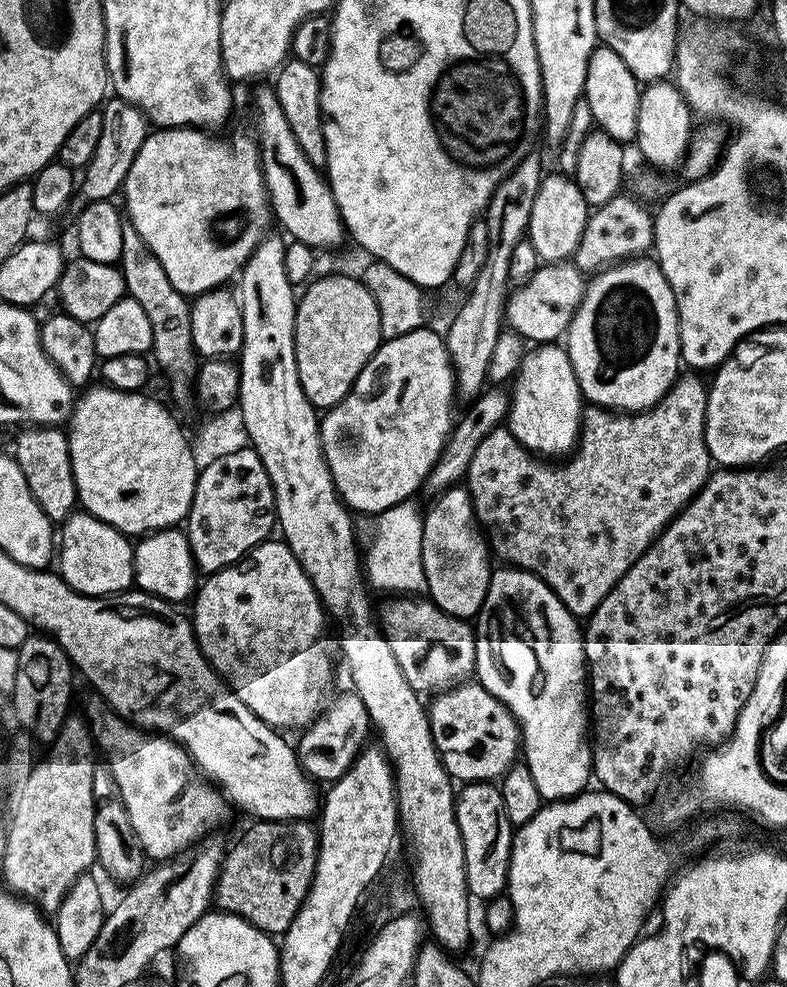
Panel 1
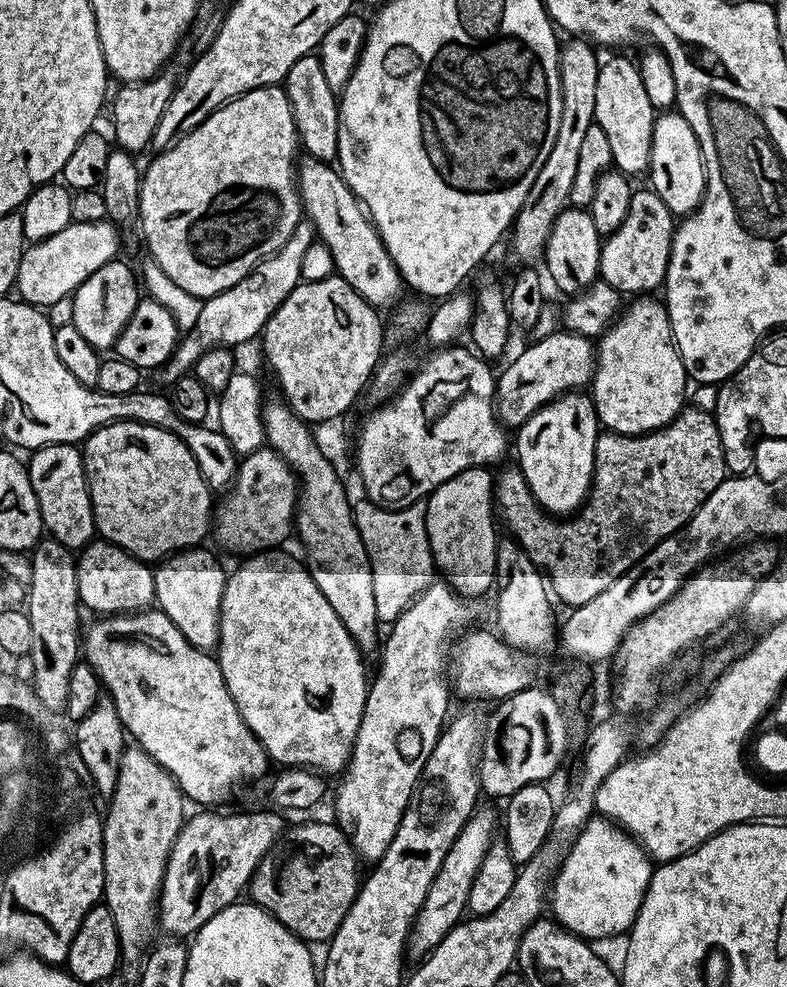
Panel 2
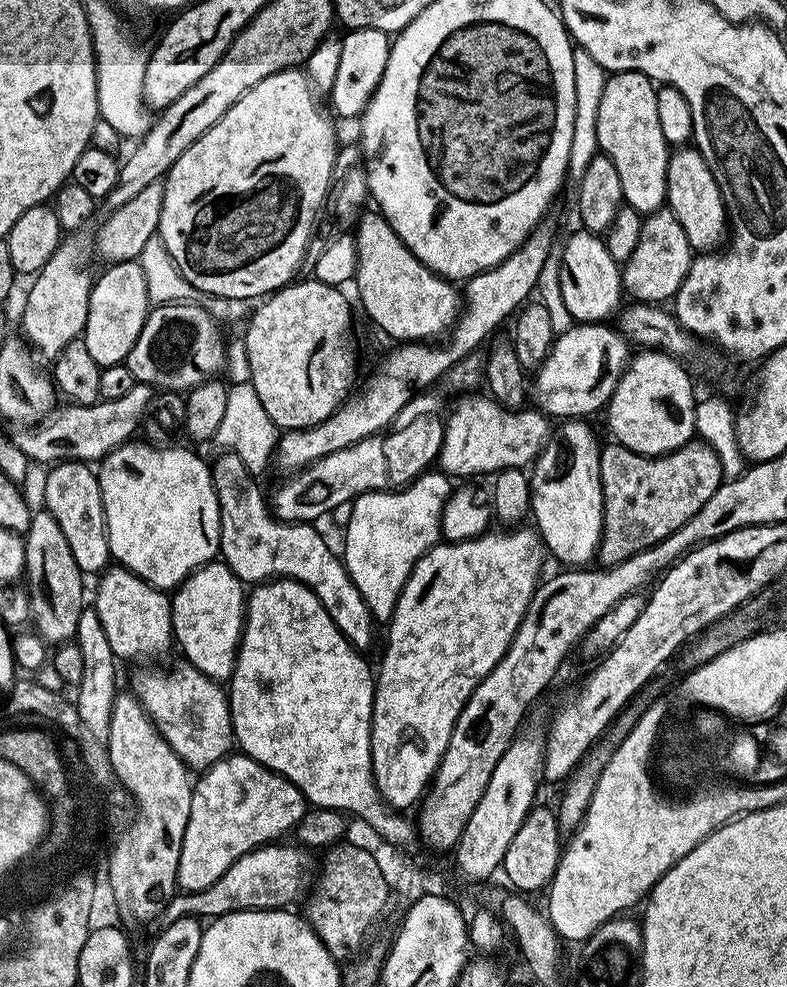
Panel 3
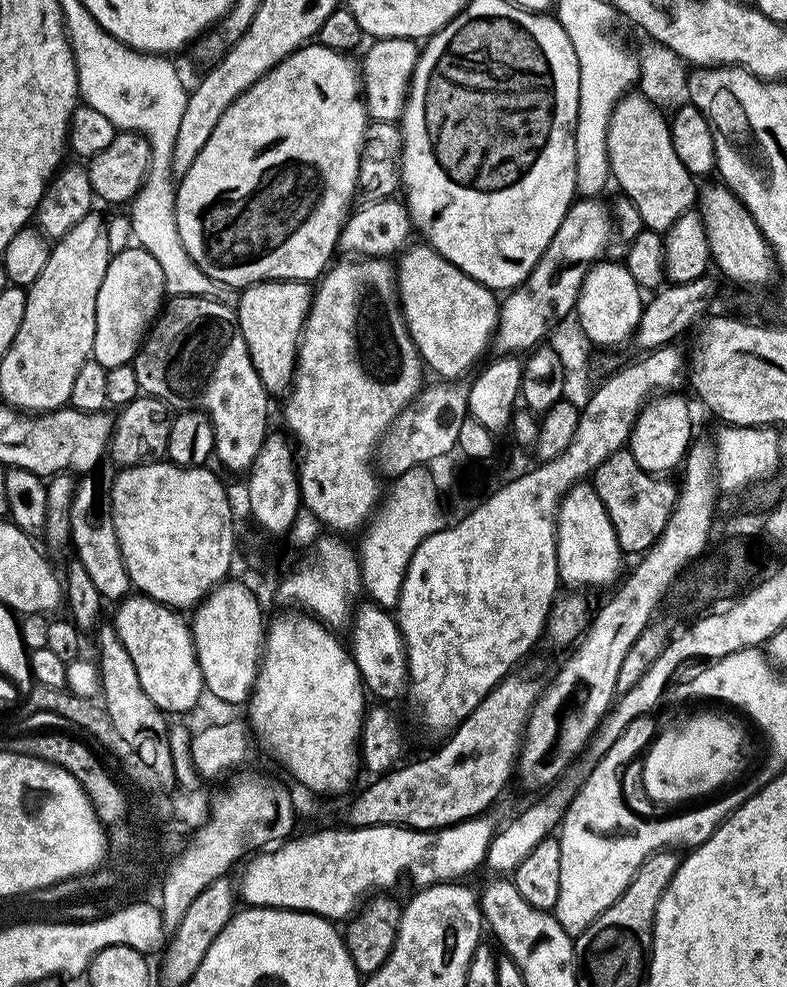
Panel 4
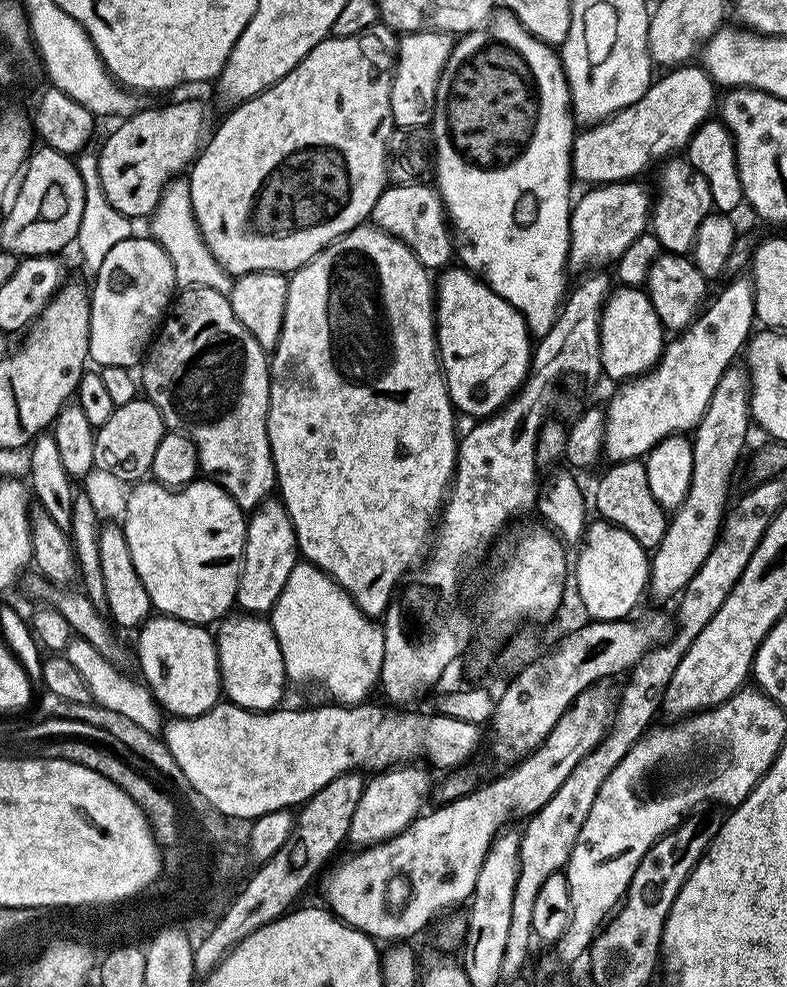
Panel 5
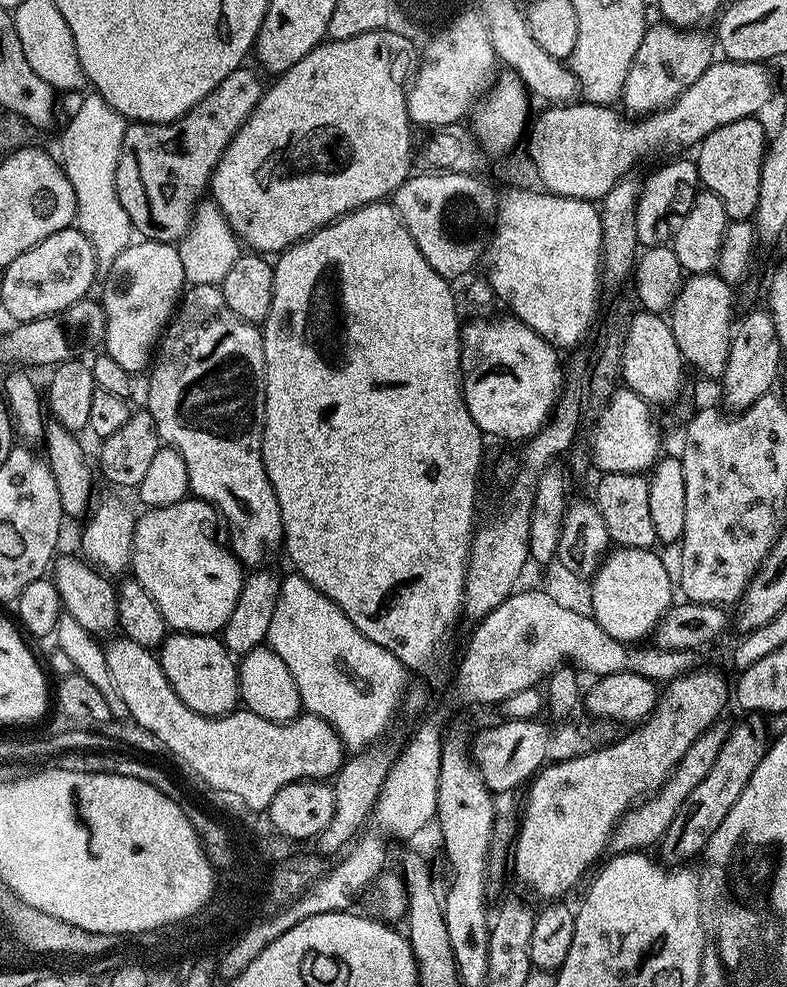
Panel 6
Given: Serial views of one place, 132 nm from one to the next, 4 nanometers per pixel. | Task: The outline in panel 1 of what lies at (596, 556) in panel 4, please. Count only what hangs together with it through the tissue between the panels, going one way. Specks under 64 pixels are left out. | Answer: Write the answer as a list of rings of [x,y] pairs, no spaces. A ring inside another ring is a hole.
[[[549,342],[533,349],[525,355],[511,381],[506,427],[529,452],[544,458],[564,458],[575,449],[580,434],[580,383],[574,374],[567,347]]]

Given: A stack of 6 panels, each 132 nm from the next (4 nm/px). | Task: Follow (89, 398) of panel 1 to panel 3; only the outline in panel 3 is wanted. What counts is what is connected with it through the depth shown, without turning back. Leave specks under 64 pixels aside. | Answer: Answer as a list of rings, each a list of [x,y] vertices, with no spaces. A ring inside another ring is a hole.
[[[133,438],[127,444],[119,444],[109,456],[99,461],[98,475],[111,559],[150,586],[175,590],[191,572],[217,559],[220,550],[220,511],[209,461],[204,461],[198,453],[188,448],[164,447],[168,446],[157,446]]]

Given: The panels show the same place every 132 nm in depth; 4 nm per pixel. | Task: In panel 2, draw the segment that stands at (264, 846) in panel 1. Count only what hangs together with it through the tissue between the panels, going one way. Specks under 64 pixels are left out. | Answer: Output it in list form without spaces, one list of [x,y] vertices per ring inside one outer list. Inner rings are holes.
[[[312,820],[309,824],[296,824],[293,828],[291,825],[272,845],[256,868],[246,892],[247,895],[252,895],[249,896],[251,903],[265,908],[275,920],[282,922],[282,926],[286,926],[286,930],[294,933],[299,940],[311,942],[313,945],[320,943],[323,945],[331,940],[338,926],[342,926],[342,918],[346,918],[356,893],[360,891],[362,883],[360,867],[362,867],[362,861],[339,824],[335,822],[323,824],[320,820]]]

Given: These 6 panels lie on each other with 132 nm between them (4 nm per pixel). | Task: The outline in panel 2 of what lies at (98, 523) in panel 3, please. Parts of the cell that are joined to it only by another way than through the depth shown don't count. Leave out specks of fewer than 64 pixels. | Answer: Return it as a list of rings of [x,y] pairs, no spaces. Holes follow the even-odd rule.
[[[51,444],[35,449],[29,456],[32,457],[26,460],[28,477],[34,498],[38,498],[45,533],[73,550],[92,543],[97,535],[96,519],[84,473],[83,451],[74,444]]]

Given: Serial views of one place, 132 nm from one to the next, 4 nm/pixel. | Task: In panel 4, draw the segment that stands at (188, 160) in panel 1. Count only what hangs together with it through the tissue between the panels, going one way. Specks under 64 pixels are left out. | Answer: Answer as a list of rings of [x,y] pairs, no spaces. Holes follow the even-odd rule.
[[[309,42],[297,52],[291,52],[282,63],[271,68],[262,78],[258,78],[258,82],[247,88],[228,107],[226,114],[218,118],[218,126],[214,126],[214,134],[210,134],[206,146],[202,146],[202,154],[194,158],[194,166],[190,166],[190,170],[186,170],[186,174],[179,177],[176,184],[178,238],[182,238],[182,246],[186,246],[186,254],[194,258],[202,274],[226,285],[227,288],[243,290],[251,284],[263,284],[265,280],[316,282],[333,263],[332,251],[337,251],[341,228],[354,208],[352,199],[357,199],[358,196],[360,155],[364,145],[364,131],[368,129],[370,123],[362,95],[362,72],[357,61],[355,64],[352,59],[351,55],[335,52],[318,42]]]

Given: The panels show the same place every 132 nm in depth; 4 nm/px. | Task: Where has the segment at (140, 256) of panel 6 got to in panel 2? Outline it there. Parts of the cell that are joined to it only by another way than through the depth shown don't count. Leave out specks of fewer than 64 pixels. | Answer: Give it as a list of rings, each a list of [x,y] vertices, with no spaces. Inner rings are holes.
[[[111,260],[106,266],[94,270],[94,274],[90,274],[90,278],[86,278],[86,282],[82,282],[82,286],[78,286],[70,297],[70,322],[82,334],[82,338],[86,338],[86,342],[98,350],[111,349],[115,345],[118,334],[122,334],[126,322],[130,322],[130,314],[134,314],[142,299],[137,273],[131,272],[122,260]]]

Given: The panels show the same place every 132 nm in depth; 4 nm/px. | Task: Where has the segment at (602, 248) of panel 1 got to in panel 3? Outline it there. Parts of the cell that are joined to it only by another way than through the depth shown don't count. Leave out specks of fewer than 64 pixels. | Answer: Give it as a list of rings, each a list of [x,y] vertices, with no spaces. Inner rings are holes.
[[[665,206],[659,208],[656,212],[649,212],[644,216],[644,225],[642,234],[638,238],[638,246],[634,246],[634,254],[630,254],[628,261],[622,265],[622,288],[625,293],[628,292],[633,301],[643,302],[645,304],[659,305],[660,300],[671,301],[676,292],[682,286],[686,274],[692,265],[693,250],[690,242],[686,242],[686,230],[682,230],[682,222],[674,218],[671,208]]]

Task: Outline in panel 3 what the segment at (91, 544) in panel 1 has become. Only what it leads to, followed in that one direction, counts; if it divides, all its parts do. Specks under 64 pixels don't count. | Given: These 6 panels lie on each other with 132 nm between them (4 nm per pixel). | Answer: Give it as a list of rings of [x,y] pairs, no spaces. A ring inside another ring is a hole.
[[[112,566],[99,577],[96,584],[96,601],[94,607],[98,619],[106,629],[106,639],[110,642],[110,650],[121,661],[128,660],[131,656],[164,656],[168,647],[173,647],[172,635],[172,602],[167,591],[155,588],[138,578],[130,570],[119,566]]]

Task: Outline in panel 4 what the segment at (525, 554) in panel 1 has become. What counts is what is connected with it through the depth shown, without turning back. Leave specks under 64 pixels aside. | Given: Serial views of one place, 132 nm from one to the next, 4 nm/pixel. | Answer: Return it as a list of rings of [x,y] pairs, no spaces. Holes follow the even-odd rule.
[[[630,454],[614,455],[602,467],[597,468],[594,487],[606,506],[606,514],[610,514],[621,553],[624,554],[643,554],[653,548],[677,507],[677,485],[672,485],[668,478],[642,470],[642,466],[638,466]]]

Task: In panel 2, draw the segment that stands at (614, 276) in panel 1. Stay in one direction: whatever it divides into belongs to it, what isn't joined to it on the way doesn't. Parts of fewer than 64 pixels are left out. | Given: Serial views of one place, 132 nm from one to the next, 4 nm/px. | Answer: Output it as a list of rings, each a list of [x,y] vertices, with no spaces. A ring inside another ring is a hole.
[[[656,298],[633,299],[636,301],[619,313],[595,345],[595,372],[590,383],[590,395],[592,405],[596,407],[596,419],[607,431],[620,432],[624,436],[657,432],[666,427],[686,404],[684,387],[688,388],[690,381],[672,340],[668,309],[659,299],[652,299]]]

